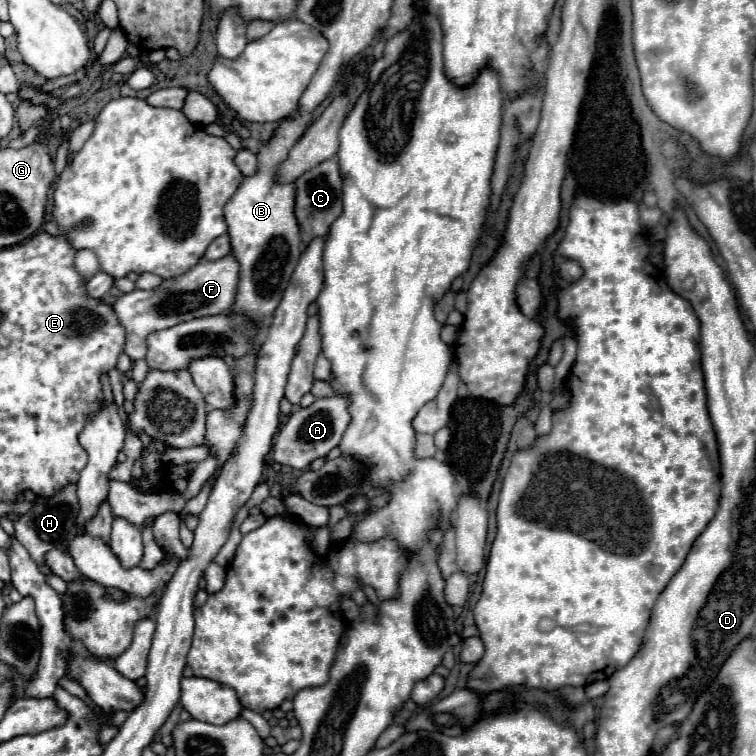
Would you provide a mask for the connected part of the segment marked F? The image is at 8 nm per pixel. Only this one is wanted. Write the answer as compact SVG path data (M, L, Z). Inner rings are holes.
M230 255L218 259L218 261L206 261L202 259L196 267L186 271L180 277L164 279L160 287L152 291L136 289L132 293L120 295L112 309L116 317L120 319L122 327L126 329L126 343L124 351L132 361L146 357L146 337L158 329L166 329L172 325L178 325L182 321L190 321L196 317L206 315L220 315L228 311L234 303L238 285L238 261Z

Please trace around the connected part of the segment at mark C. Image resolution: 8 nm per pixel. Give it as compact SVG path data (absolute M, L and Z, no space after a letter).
M334 159L322 161L296 179L296 219L302 239L310 243L314 237L326 237L332 221L342 213L342 177Z

